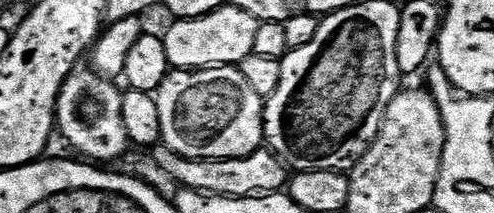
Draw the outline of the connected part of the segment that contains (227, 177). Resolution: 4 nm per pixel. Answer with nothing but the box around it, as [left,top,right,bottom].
[152,147,287,197]

